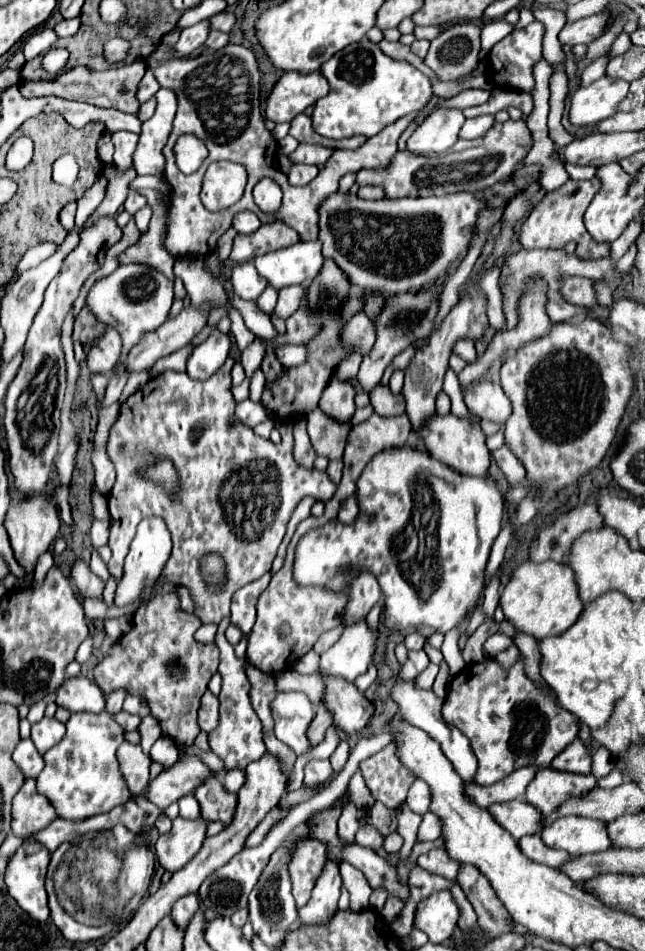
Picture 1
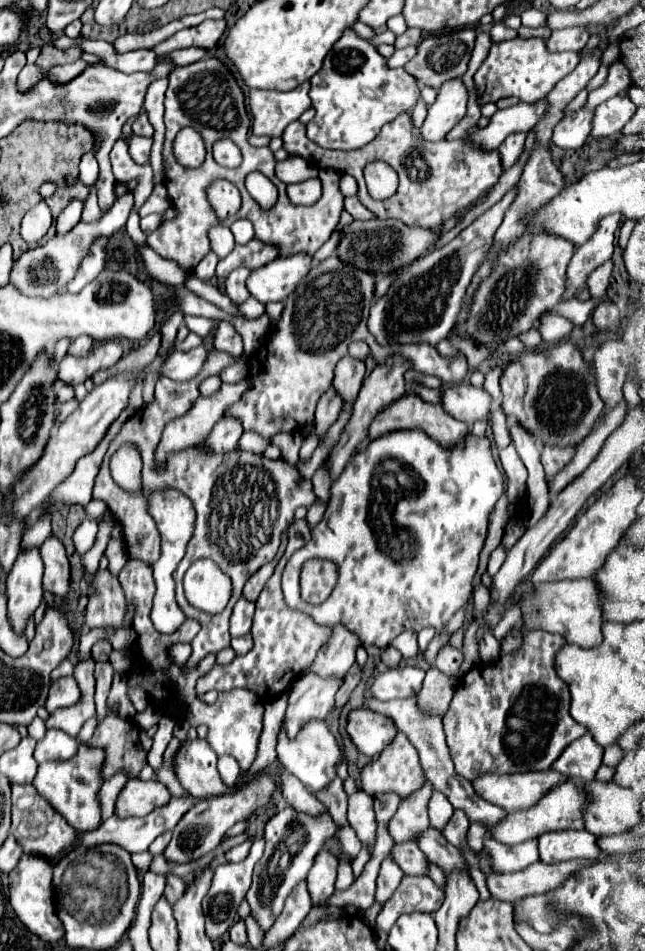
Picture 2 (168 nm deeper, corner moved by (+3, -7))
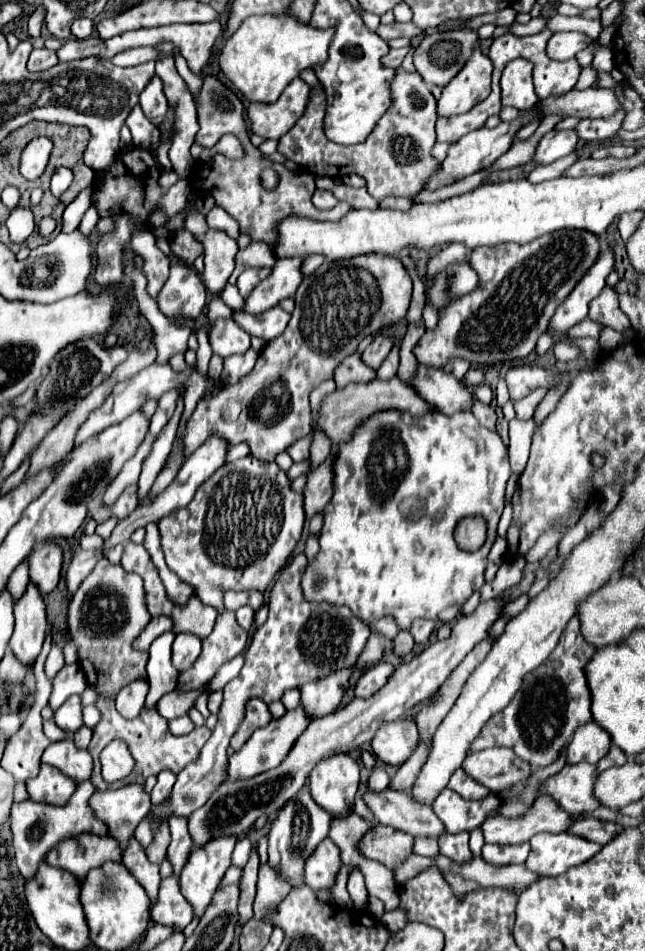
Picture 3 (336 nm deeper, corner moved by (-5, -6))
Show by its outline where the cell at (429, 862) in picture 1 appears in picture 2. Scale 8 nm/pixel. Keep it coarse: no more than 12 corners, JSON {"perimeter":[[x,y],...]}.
{"perimeter":[[415,842],[395,844],[391,856],[405,874],[427,876],[429,860]]}

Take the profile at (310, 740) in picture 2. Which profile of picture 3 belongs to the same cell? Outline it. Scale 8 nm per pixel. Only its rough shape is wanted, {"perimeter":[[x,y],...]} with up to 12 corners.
{"perimeter":[[335,755],[313,769],[313,801],[347,817],[359,791],[359,765]]}

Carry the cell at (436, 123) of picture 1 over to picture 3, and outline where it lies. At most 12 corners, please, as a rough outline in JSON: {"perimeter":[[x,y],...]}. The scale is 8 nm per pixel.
{"perimeter":[[473,47],[443,87],[439,115],[465,113],[491,91],[491,59]]}

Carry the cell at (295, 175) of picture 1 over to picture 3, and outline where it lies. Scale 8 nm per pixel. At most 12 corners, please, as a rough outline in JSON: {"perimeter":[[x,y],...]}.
{"perimeter":[[315,191],[313,205],[317,209],[333,209],[337,199],[329,191]]}

